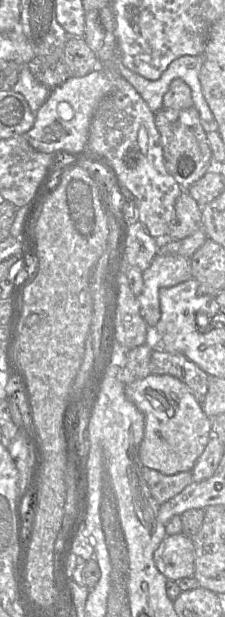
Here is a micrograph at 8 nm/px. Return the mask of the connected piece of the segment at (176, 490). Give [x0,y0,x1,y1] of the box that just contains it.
[142,467,193,505]

